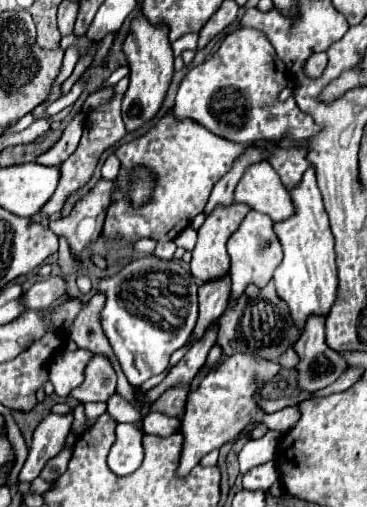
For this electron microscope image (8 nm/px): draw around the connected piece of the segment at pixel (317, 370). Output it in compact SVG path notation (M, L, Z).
M310 317L306 323L306 333L298 339L294 345L294 351L298 353L298 387L300 391L314 393L318 389L324 389L332 385L342 371L346 369L346 361L340 357L340 353L332 351L324 341L324 319Z

